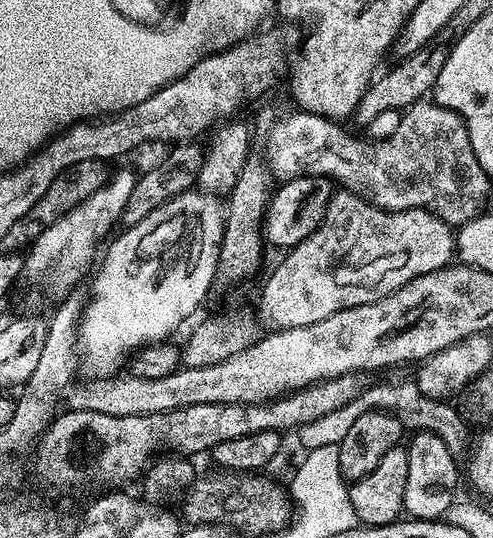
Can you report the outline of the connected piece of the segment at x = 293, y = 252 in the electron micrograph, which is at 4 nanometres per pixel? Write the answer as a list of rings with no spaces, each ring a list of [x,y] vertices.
[[[350,189],[339,190],[330,199],[330,204],[326,206],[326,216],[320,226],[315,229],[304,241],[300,241],[300,245],[289,248],[285,252],[286,255],[278,263],[278,268],[271,273],[266,279],[266,284],[262,287],[262,300],[259,301],[256,311],[270,328],[275,331],[288,331],[291,327],[303,327],[304,325],[312,325],[324,321],[324,317],[332,317],[332,313],[343,311],[349,307],[354,306],[358,301],[356,291],[358,283],[354,279],[362,279],[362,295],[360,295],[361,302],[371,303],[377,299],[388,297],[396,289],[400,289],[408,281],[412,281],[416,277],[420,277],[429,271],[438,271],[441,267],[447,266],[455,258],[456,255],[456,231],[451,224],[444,222],[438,215],[433,215],[427,211],[425,207],[413,207],[407,211],[385,211],[382,207],[377,207],[375,203],[371,203],[369,199],[363,197],[361,194],[355,193]]]

